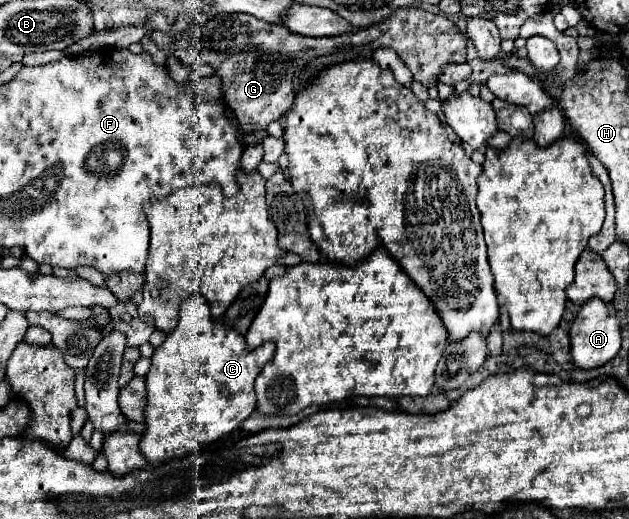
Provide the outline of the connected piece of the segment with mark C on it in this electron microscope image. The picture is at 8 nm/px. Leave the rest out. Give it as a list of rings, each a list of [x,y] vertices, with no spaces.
[[[194,294],[184,300],[180,306],[178,326],[168,334],[162,346],[158,346],[152,354],[152,366],[146,374],[146,390],[148,390],[148,406],[146,406],[146,434],[140,442],[140,452],[150,462],[164,462],[183,457],[186,453],[194,453],[201,448],[230,434],[244,422],[252,410],[256,408],[254,380],[260,374],[262,366],[274,356],[274,344],[264,342],[256,350],[246,348],[244,336],[240,336],[234,328],[212,320],[208,302],[204,296]]]

